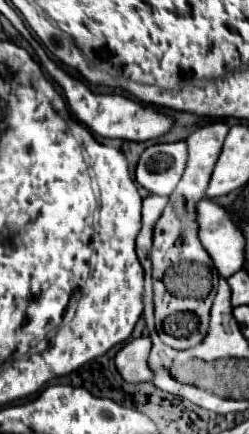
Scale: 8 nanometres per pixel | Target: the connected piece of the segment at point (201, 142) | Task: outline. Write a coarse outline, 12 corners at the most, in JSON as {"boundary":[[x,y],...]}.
{"boundary":[[213,122],[189,134],[175,194],[203,198],[229,126]]}

